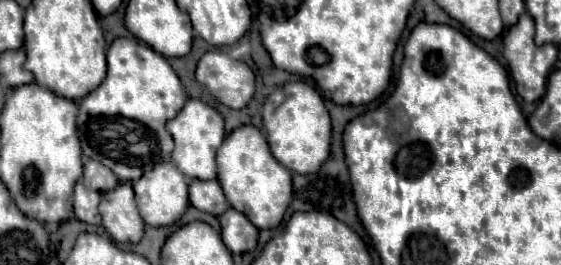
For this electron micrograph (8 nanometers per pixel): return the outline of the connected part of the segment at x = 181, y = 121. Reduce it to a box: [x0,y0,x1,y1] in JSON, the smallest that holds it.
[168,98,224,180]

